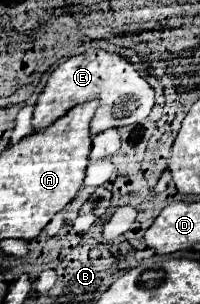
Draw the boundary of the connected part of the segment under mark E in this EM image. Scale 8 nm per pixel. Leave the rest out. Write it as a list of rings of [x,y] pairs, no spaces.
[[[98,49],[94,53],[82,53],[68,57],[62,65],[58,65],[44,87],[44,91],[38,97],[38,103],[34,107],[34,129],[44,129],[56,119],[60,119],[68,109],[72,109],[78,103],[86,103],[90,99],[100,99],[98,107],[98,119],[96,127],[92,127],[92,133],[106,131],[110,127],[124,127],[142,121],[150,115],[154,107],[154,89],[148,85],[148,81],[140,75],[136,65],[118,53],[110,53],[104,49]]]

